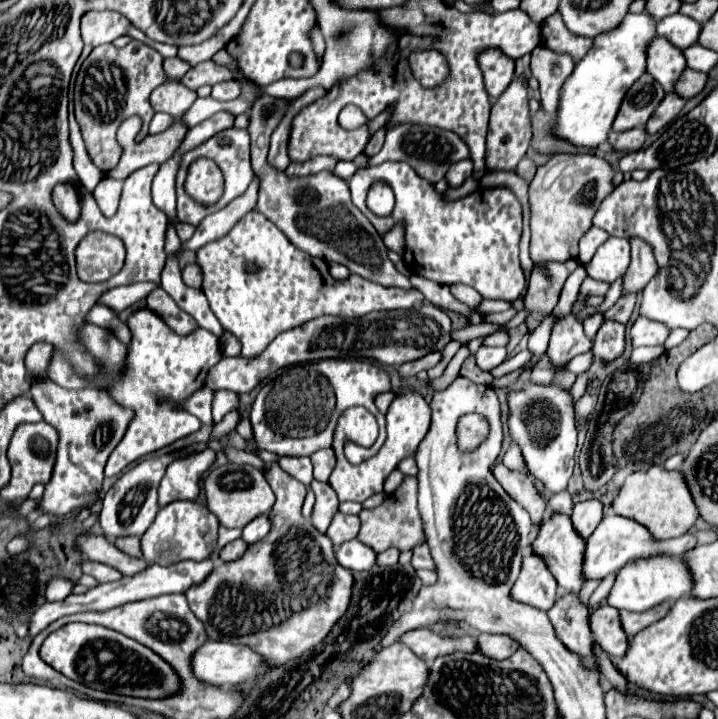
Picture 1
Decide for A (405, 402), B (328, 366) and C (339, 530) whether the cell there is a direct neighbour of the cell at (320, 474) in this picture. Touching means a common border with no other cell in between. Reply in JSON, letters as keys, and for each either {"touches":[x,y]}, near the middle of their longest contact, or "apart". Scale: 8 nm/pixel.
{"A":{"touches":[335,463]},"B":{"touches":[319,449]},"C":"apart"}

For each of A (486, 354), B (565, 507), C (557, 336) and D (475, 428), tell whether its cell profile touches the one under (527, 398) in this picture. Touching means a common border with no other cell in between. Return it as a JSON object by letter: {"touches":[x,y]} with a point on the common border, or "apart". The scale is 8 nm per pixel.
{"A":"apart","B":{"touches":[558,492]},"C":{"touches":[559,387]},"D":"apart"}

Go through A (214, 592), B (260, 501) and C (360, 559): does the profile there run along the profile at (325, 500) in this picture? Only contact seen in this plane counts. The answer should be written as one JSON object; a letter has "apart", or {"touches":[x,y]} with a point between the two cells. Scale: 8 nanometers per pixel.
{"A":{"touches":[315,527]},"B":"apart","C":"apart"}

